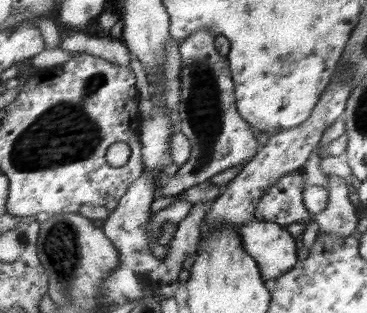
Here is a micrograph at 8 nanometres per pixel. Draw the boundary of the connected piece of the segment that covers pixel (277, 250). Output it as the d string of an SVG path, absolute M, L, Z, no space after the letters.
M256 220L250 225L243 224L239 234L248 255L259 263L268 280L290 272L298 263L294 237L279 224Z

